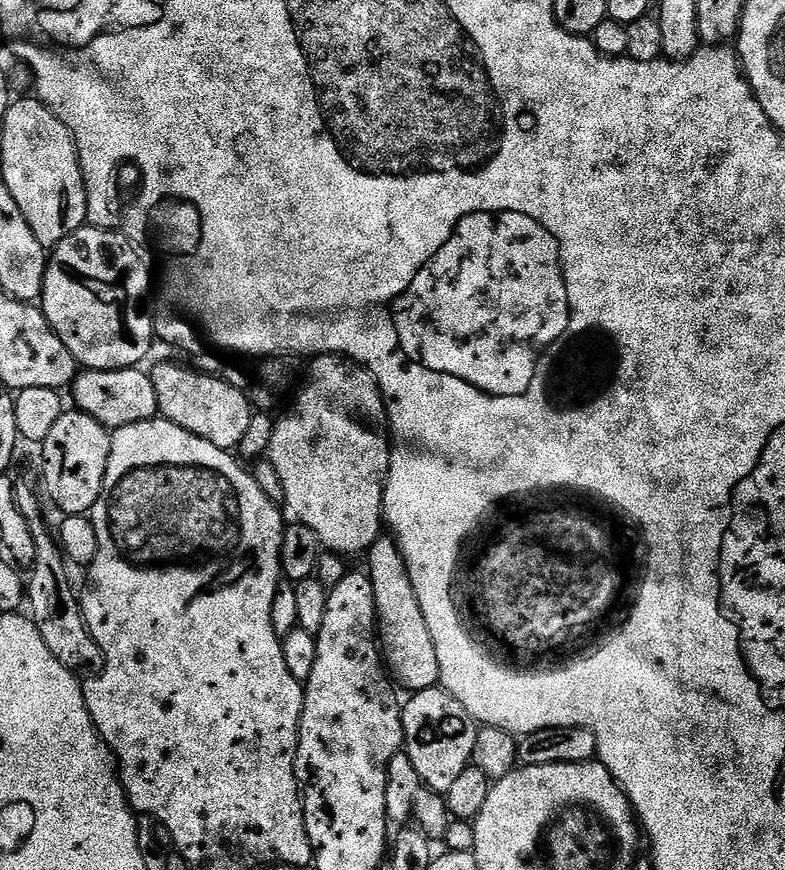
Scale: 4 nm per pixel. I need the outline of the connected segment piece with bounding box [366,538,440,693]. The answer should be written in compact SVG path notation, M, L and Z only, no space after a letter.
M381 538L372 543L366 559L367 573L374 586L378 643L391 679L401 689L408 688L409 693L437 687L440 667L438 654L434 650L434 638L430 638L430 626L426 626L426 618L422 618L422 606L418 606L418 594L414 594L414 582L410 582L399 546L391 538Z

